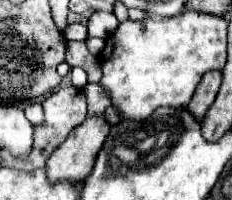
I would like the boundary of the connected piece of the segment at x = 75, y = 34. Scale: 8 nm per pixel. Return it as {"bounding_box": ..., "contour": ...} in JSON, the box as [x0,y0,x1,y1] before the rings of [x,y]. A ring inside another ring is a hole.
{"bounding_box":[64,24,86,42],"contour":[[[68,24],[64,36],[66,36],[66,40],[80,40],[80,42],[84,42],[86,26],[84,24]]]}

